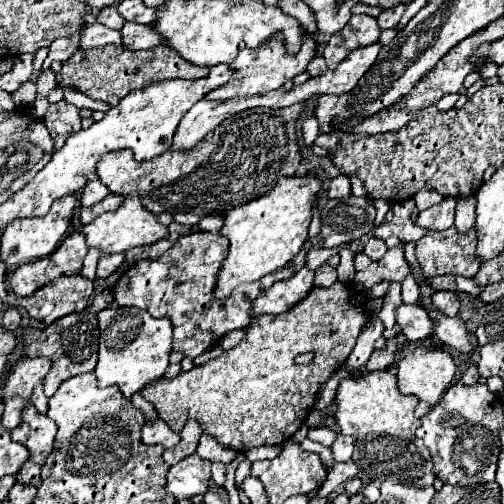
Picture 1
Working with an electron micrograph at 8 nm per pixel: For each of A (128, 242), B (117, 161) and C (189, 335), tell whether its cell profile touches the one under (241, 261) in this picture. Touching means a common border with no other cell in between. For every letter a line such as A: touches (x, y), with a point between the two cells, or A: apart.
A: apart
B: touches (258, 197)
C: touches (240, 284)

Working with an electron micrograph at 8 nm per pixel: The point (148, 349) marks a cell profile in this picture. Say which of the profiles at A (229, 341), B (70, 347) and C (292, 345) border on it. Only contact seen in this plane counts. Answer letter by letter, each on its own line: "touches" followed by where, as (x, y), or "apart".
A: apart
B: touches (98, 341)
C: touches (150, 382)

